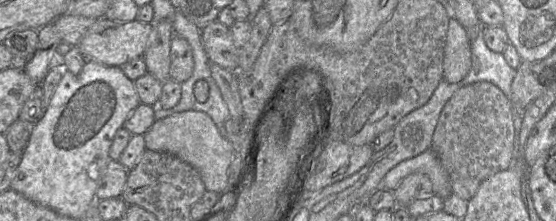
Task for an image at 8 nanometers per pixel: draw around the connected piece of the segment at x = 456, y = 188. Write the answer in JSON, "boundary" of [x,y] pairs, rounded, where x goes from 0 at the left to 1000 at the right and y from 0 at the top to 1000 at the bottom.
{"boundary":[[[876,367],[835,389],[804,457],[775,674],[808,796],[815,878],[844,910],[872,810],[919,751],[926,615],[921,484],[915,439]]]}

